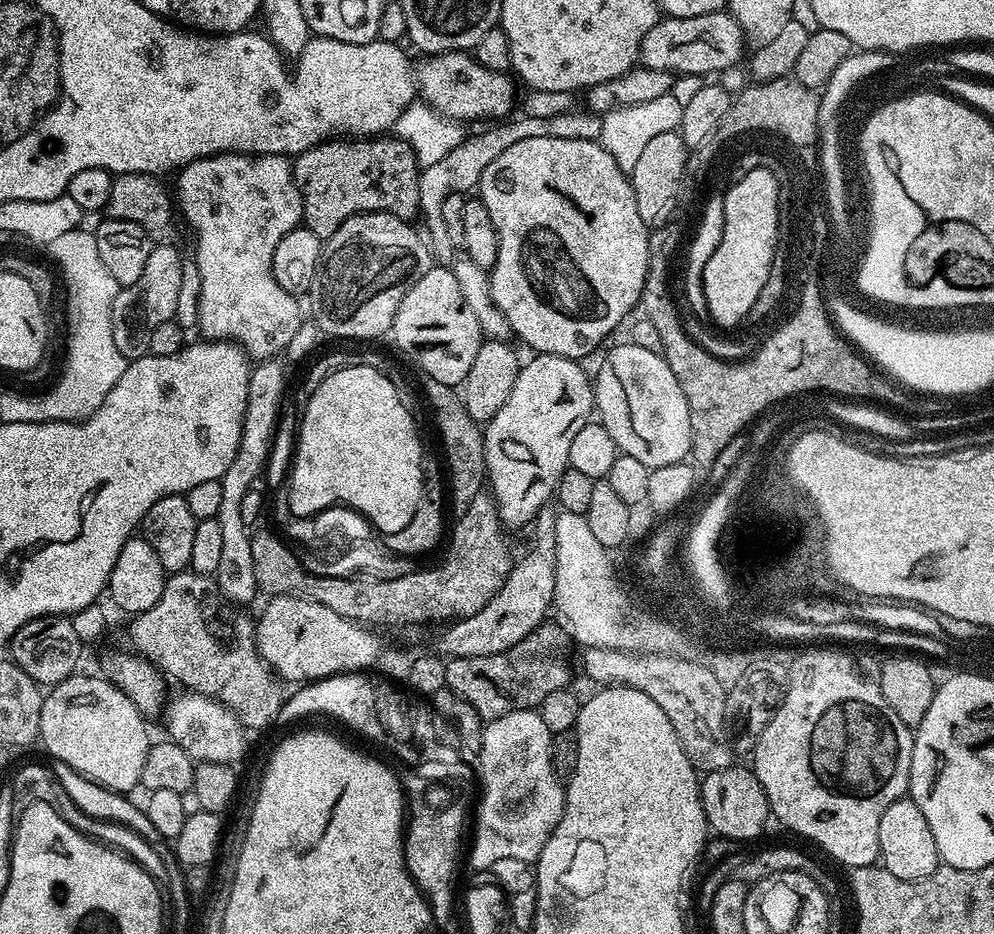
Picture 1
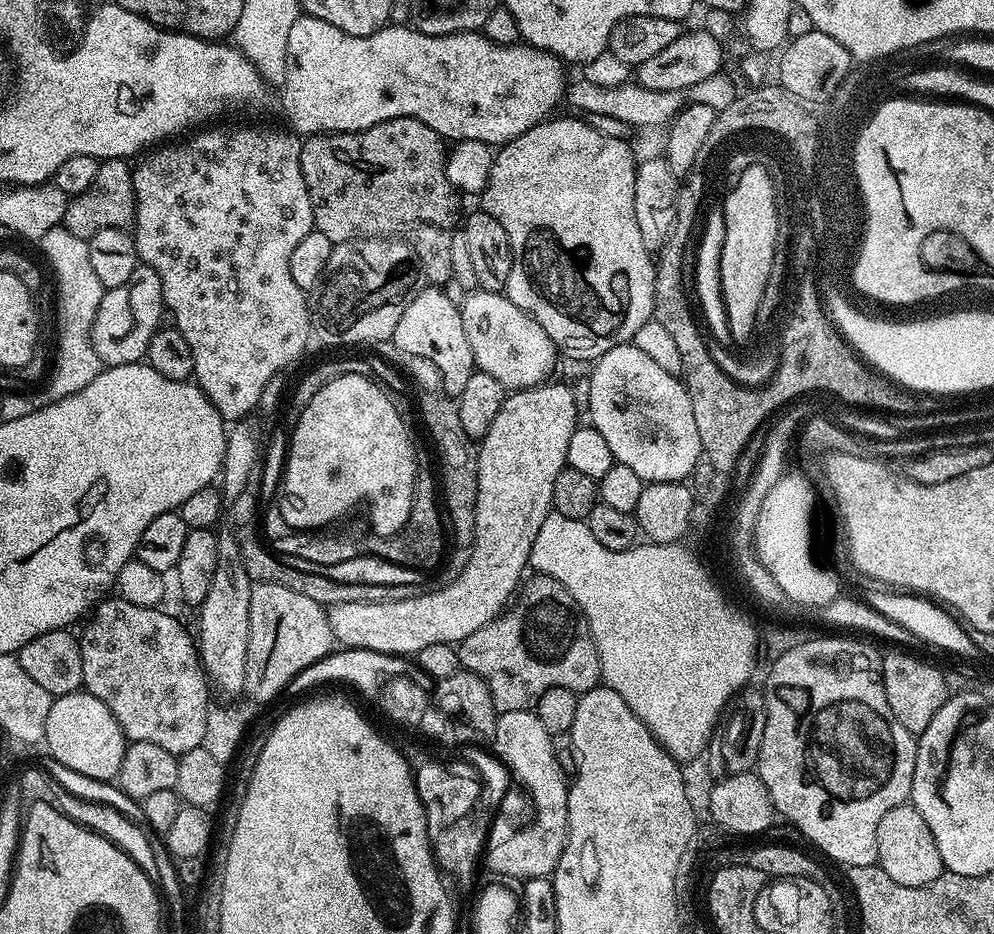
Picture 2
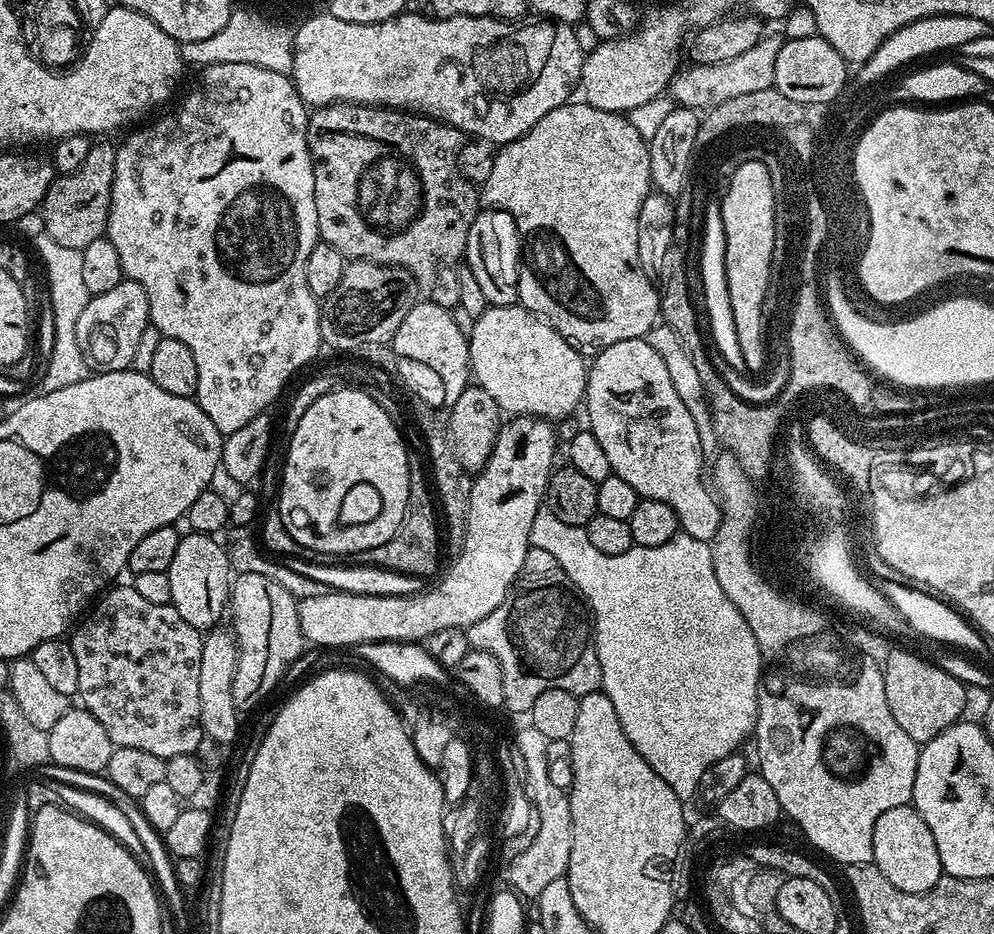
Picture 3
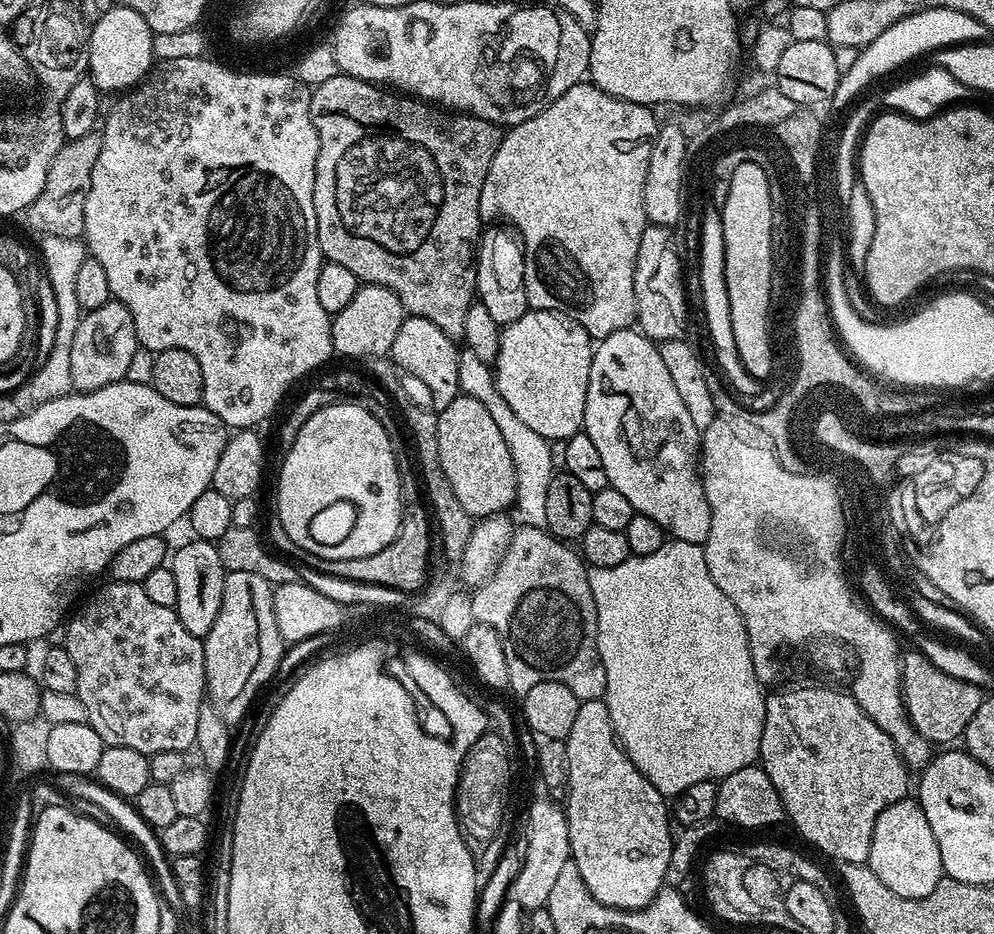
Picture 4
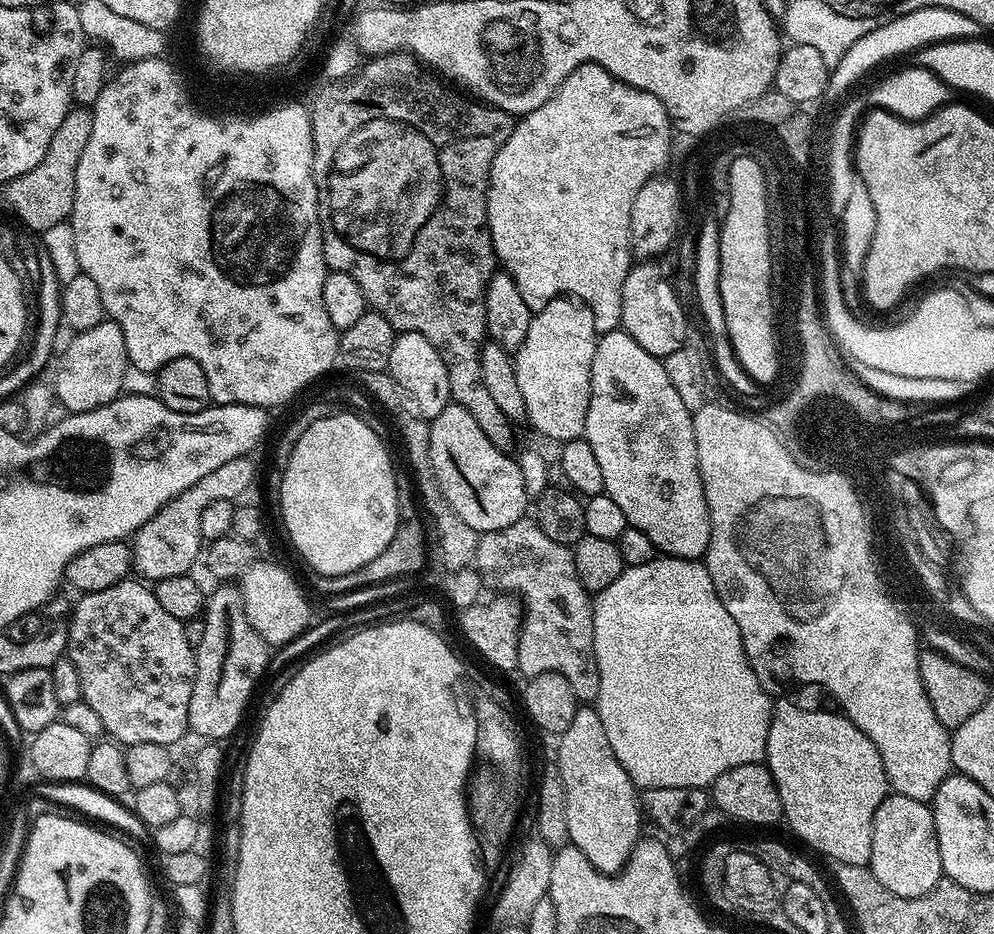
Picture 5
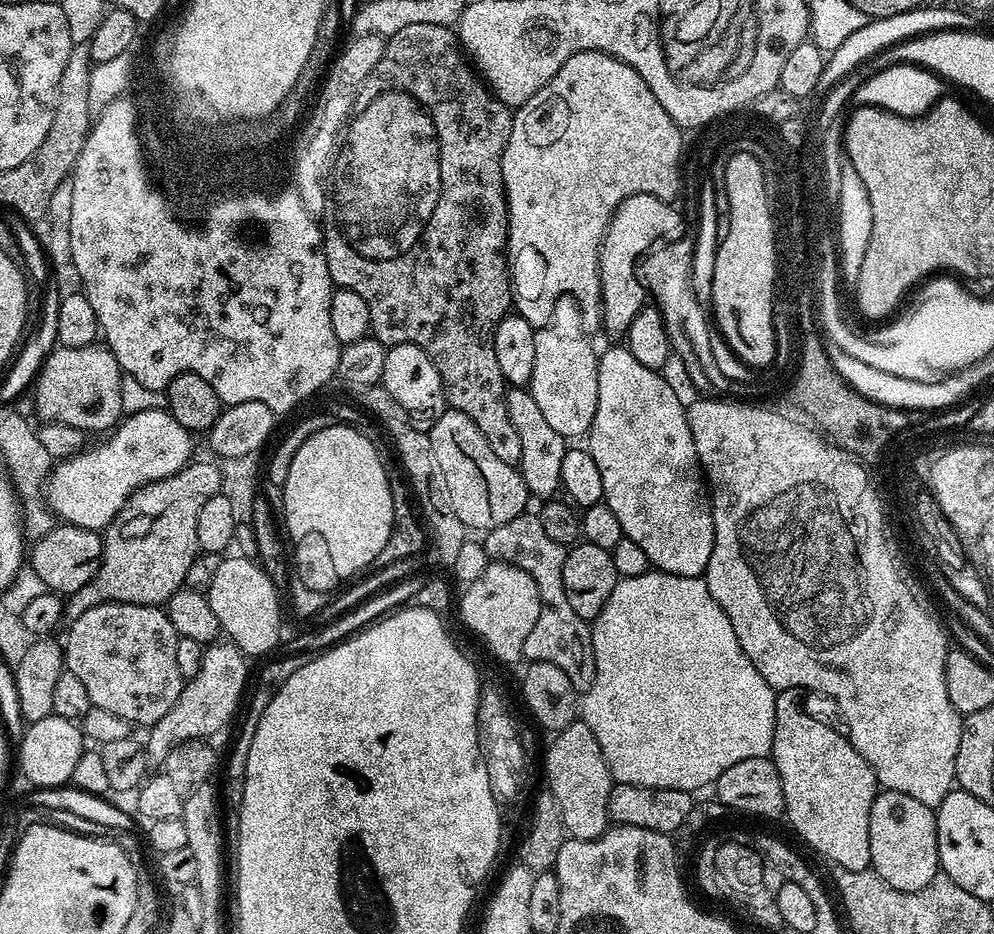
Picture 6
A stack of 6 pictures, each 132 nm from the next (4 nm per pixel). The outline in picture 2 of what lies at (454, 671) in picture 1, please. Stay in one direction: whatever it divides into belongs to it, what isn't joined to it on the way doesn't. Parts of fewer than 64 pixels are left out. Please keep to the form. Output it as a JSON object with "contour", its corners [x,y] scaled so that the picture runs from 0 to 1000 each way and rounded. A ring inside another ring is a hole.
{"contour":[[[542,615],[536,618],[535,622],[532,620],[522,631],[521,641],[510,654],[494,664],[489,670],[485,670],[485,675],[477,675],[473,683],[458,691],[464,716],[481,722],[481,726],[489,730],[493,739],[493,747],[497,747],[500,763],[529,762],[539,755],[541,747],[545,747],[549,739],[568,737],[587,743],[601,736],[606,728],[600,688],[592,663],[581,649],[577,636],[573,636],[573,632],[569,632],[569,627],[565,627],[565,623],[557,619]]]}

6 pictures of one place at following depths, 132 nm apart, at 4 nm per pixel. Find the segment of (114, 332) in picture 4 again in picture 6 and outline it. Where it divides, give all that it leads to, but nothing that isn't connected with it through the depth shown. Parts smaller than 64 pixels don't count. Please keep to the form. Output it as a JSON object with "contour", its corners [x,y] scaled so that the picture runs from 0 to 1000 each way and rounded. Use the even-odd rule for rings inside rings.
{"contour":[[[100,367],[77,373],[53,372],[34,408],[36,441],[44,452],[78,456],[90,465],[108,464],[122,449],[123,399],[108,370]]]}

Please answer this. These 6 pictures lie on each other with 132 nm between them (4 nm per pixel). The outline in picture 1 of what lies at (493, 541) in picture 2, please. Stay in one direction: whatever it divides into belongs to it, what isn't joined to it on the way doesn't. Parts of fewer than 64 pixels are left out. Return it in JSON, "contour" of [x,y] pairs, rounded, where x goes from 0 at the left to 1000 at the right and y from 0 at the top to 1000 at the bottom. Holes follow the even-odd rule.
{"contour":[[[539,379],[534,383],[532,390],[530,387],[524,393],[521,405],[517,405],[517,418],[513,426],[509,426],[509,435],[505,435],[486,459],[489,518],[507,563],[534,562],[538,558],[540,550],[556,534],[559,518],[571,500],[573,473],[577,473],[581,460],[598,445],[598,411],[586,400],[580,387],[557,379]]]}

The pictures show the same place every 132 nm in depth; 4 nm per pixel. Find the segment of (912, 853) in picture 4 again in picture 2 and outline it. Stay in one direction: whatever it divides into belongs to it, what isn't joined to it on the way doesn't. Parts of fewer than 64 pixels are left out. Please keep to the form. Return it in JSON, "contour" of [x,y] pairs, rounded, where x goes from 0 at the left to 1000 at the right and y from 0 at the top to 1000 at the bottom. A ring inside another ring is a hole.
{"contour":[[[916,859],[899,863],[899,867],[883,880],[883,924],[906,949],[932,949],[952,933],[944,914],[944,901],[940,901],[940,893],[936,893],[936,884],[932,884],[932,876],[928,876]]]}

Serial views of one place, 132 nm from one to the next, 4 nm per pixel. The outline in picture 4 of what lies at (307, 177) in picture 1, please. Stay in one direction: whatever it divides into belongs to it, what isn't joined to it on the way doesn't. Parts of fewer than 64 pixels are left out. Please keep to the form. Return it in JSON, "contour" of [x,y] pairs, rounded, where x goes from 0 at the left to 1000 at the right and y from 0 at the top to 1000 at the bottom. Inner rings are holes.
{"contour":[[[345,79],[328,84],[328,88],[313,95],[313,101],[312,126],[316,131],[316,139],[320,139],[320,169],[316,182],[316,233],[320,242],[323,275],[329,281],[340,281],[340,285],[348,285],[348,289],[353,289],[362,299],[363,305],[379,304],[396,310],[410,338],[429,340],[437,345],[437,349],[441,349],[441,353],[445,353],[445,358],[452,360],[455,365],[462,365],[467,359],[469,332],[473,332],[479,317],[477,271],[485,252],[483,209],[485,195],[489,195],[489,182],[493,182],[493,173],[497,173],[497,165],[501,165],[505,149],[504,134],[458,118],[444,118],[422,105],[399,101],[389,93],[373,90],[371,86],[361,86]]]}

